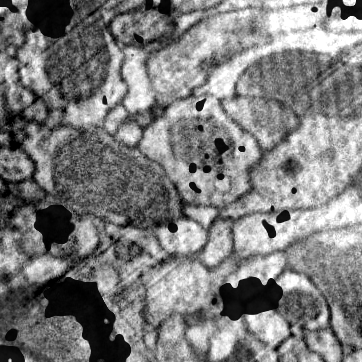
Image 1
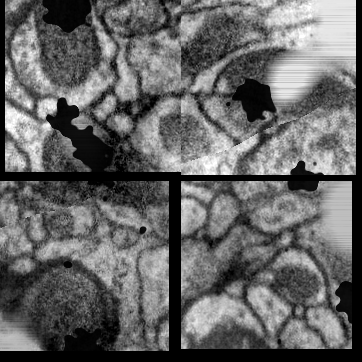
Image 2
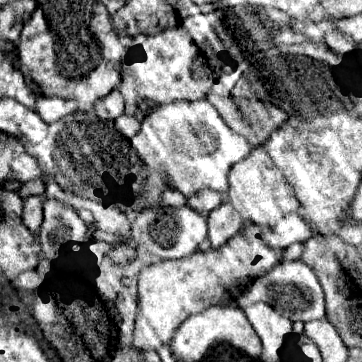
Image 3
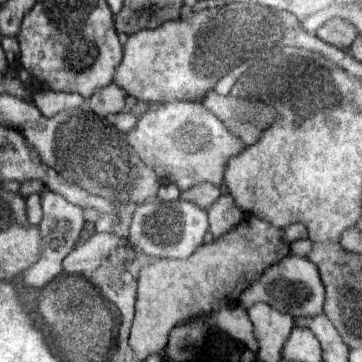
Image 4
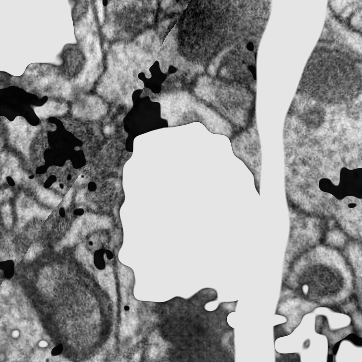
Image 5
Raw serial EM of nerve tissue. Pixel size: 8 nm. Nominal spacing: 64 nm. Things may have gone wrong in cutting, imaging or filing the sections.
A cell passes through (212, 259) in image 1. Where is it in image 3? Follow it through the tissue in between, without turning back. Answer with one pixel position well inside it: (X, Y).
(225, 223)

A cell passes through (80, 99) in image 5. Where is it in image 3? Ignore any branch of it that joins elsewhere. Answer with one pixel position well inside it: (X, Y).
(111, 107)

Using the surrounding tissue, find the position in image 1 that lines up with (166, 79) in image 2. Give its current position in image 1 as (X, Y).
(174, 84)

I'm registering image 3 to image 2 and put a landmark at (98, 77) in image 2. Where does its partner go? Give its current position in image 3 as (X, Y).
(106, 82)

